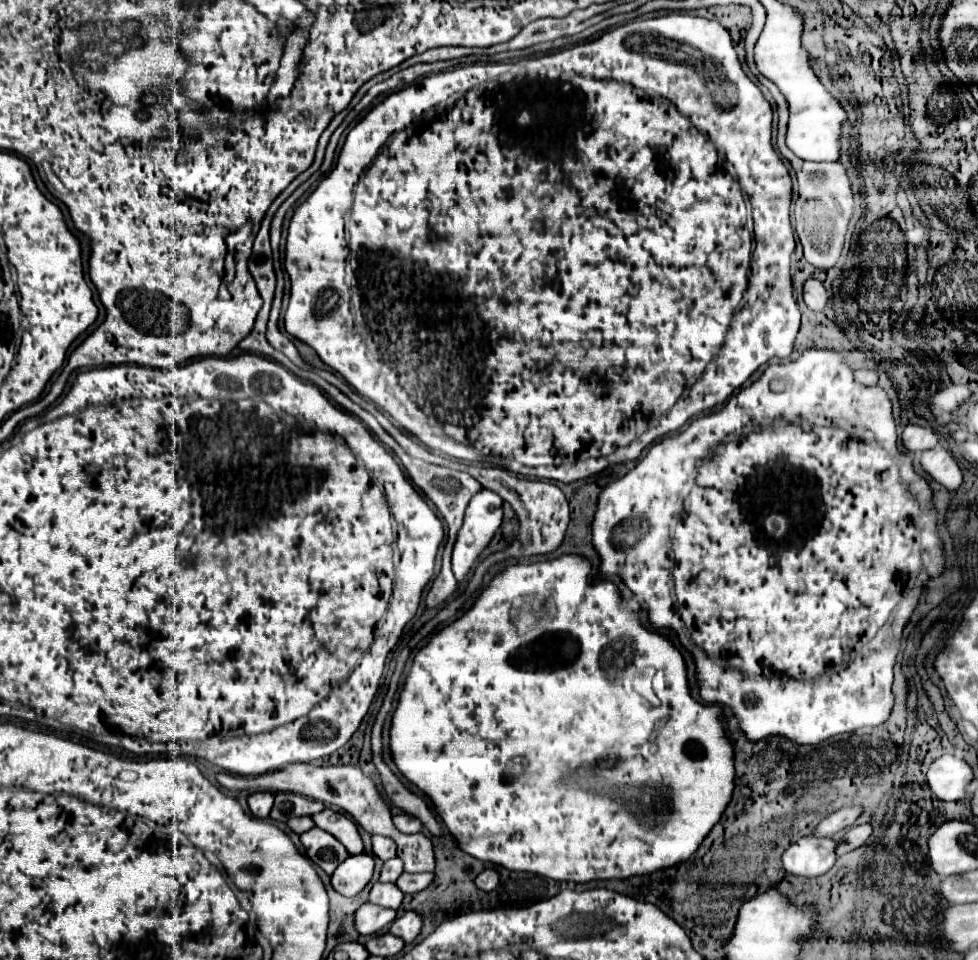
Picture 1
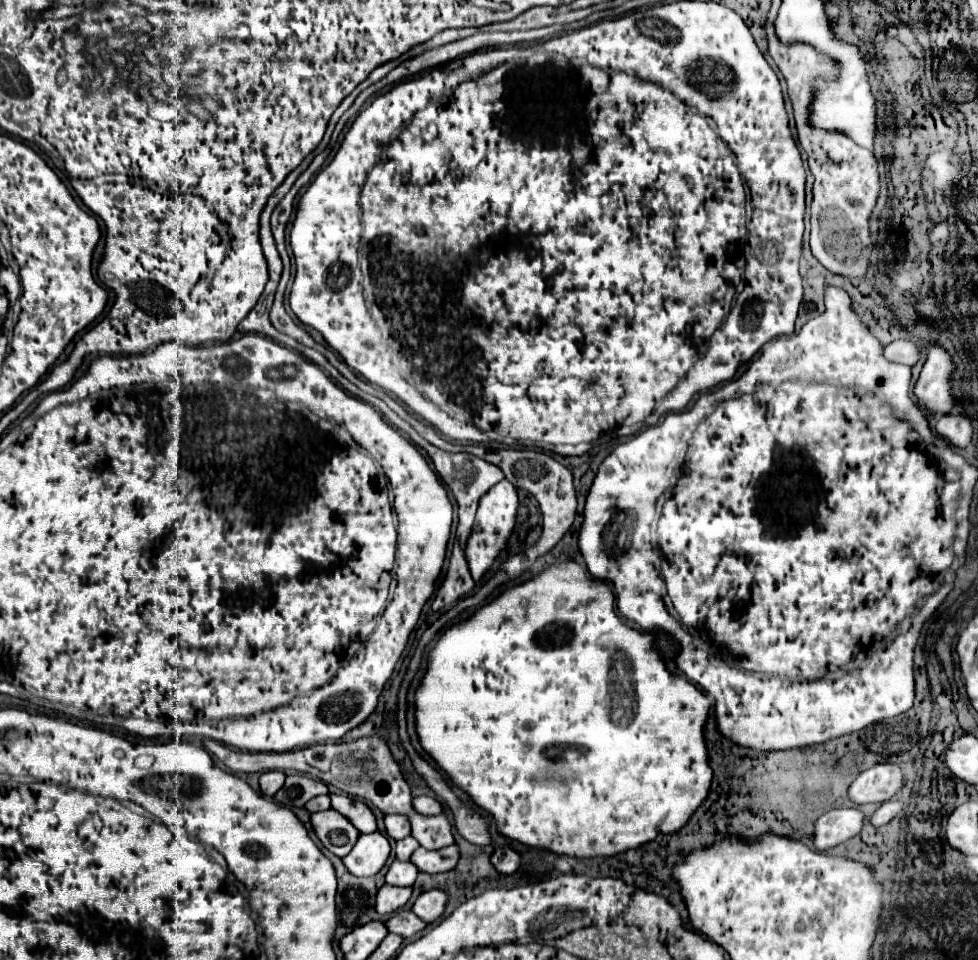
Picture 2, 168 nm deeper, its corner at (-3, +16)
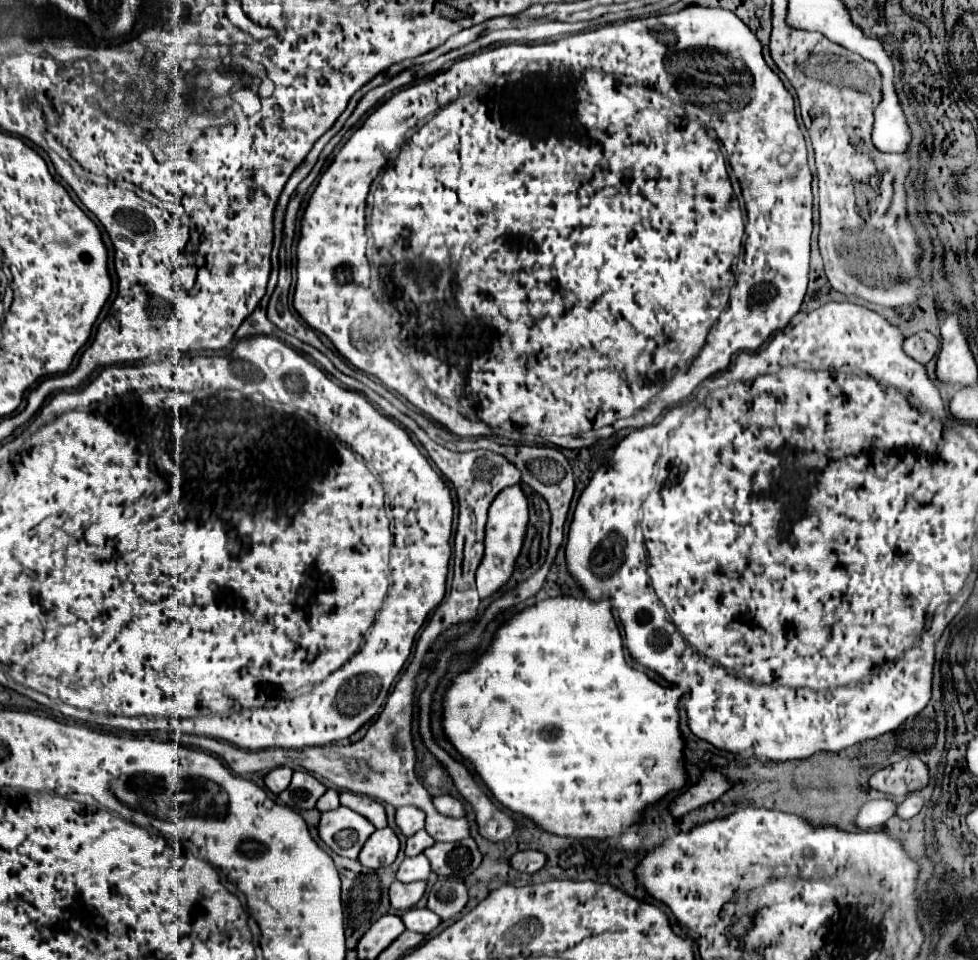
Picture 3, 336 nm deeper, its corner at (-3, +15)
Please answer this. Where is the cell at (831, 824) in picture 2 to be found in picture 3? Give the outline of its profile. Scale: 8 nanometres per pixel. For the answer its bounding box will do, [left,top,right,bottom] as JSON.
[855,797,899,829]

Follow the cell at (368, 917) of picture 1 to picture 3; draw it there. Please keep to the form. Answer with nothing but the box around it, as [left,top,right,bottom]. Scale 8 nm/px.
[389,881,427,911]

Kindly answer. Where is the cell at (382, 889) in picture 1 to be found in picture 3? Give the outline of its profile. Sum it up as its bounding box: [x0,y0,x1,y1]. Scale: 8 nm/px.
[397,855,431,883]

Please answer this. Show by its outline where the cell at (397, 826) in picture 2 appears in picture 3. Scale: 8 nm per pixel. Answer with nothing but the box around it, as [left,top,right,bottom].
[395,807,425,837]

